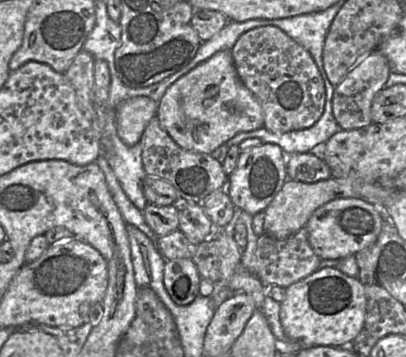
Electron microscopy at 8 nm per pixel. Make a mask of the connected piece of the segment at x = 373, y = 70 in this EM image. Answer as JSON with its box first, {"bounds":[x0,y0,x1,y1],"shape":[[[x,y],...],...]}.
{"bounds":[332,49,390,129],"shape":[[[375,49],[363,57],[348,72],[344,80],[335,87],[333,94],[332,111],[340,129],[358,129],[373,123],[371,118],[373,99],[384,88],[390,73],[390,64],[379,49]]]}

